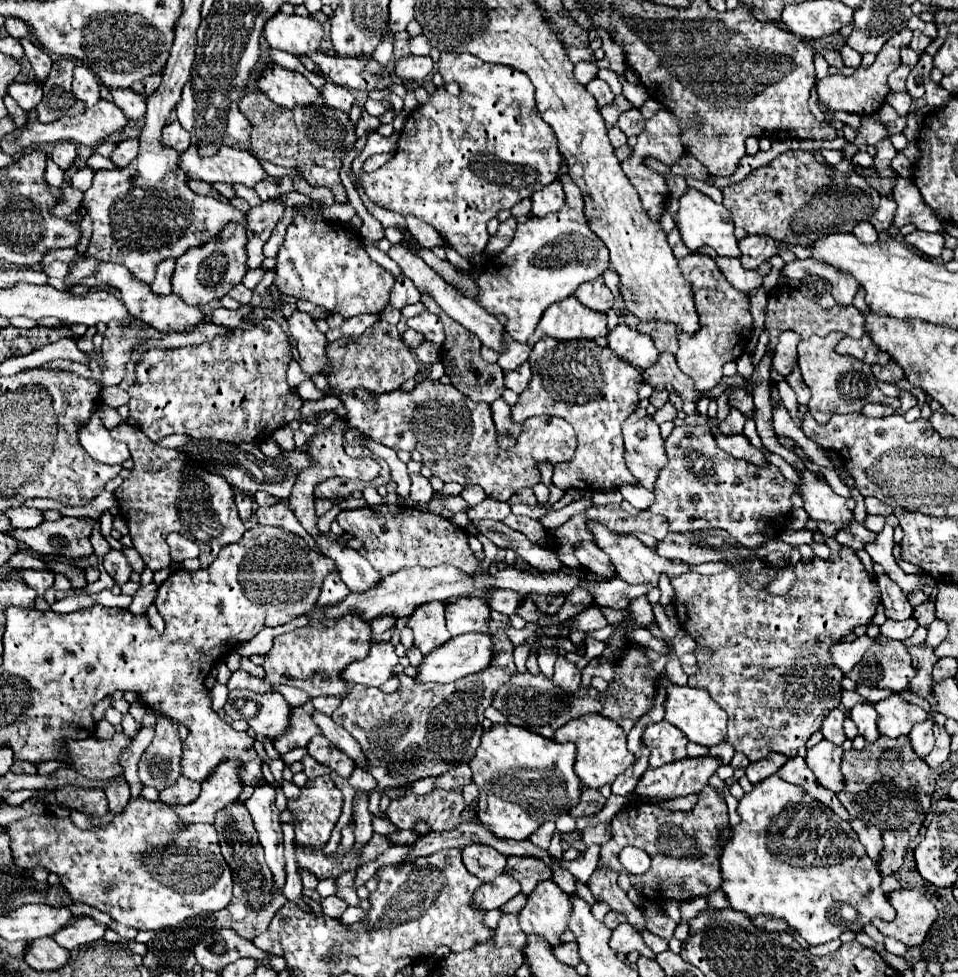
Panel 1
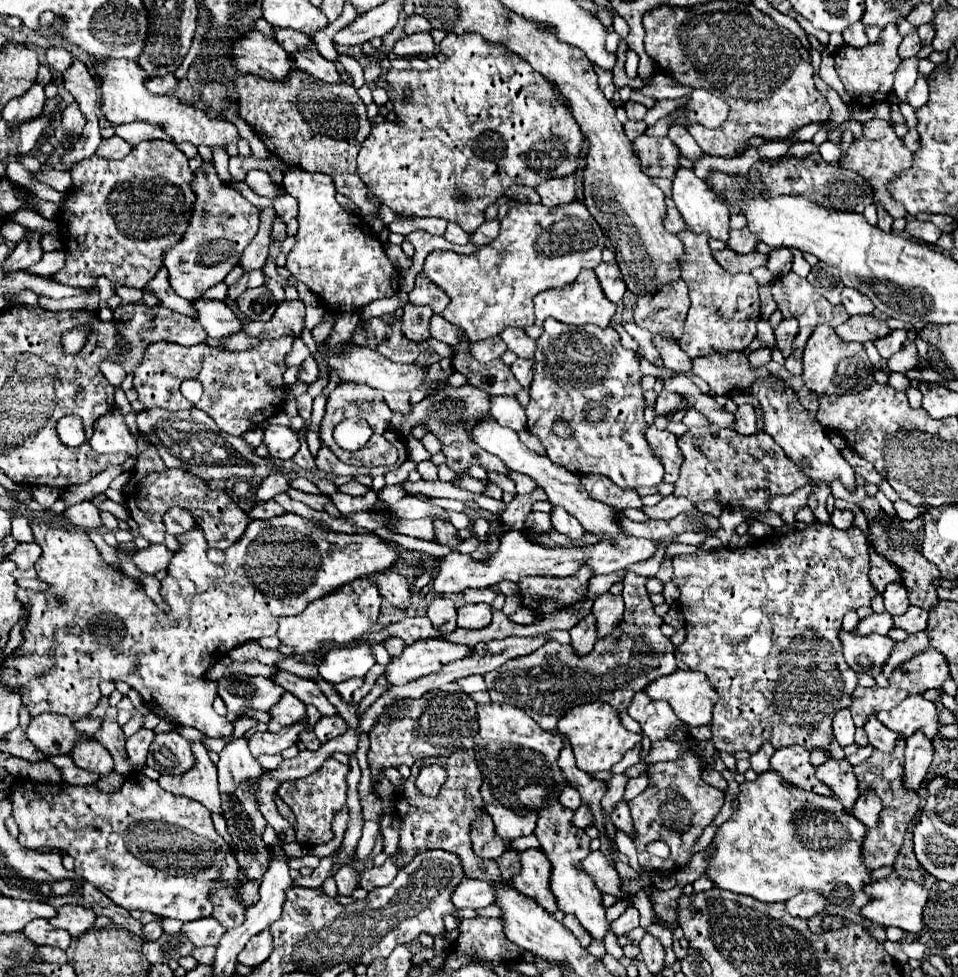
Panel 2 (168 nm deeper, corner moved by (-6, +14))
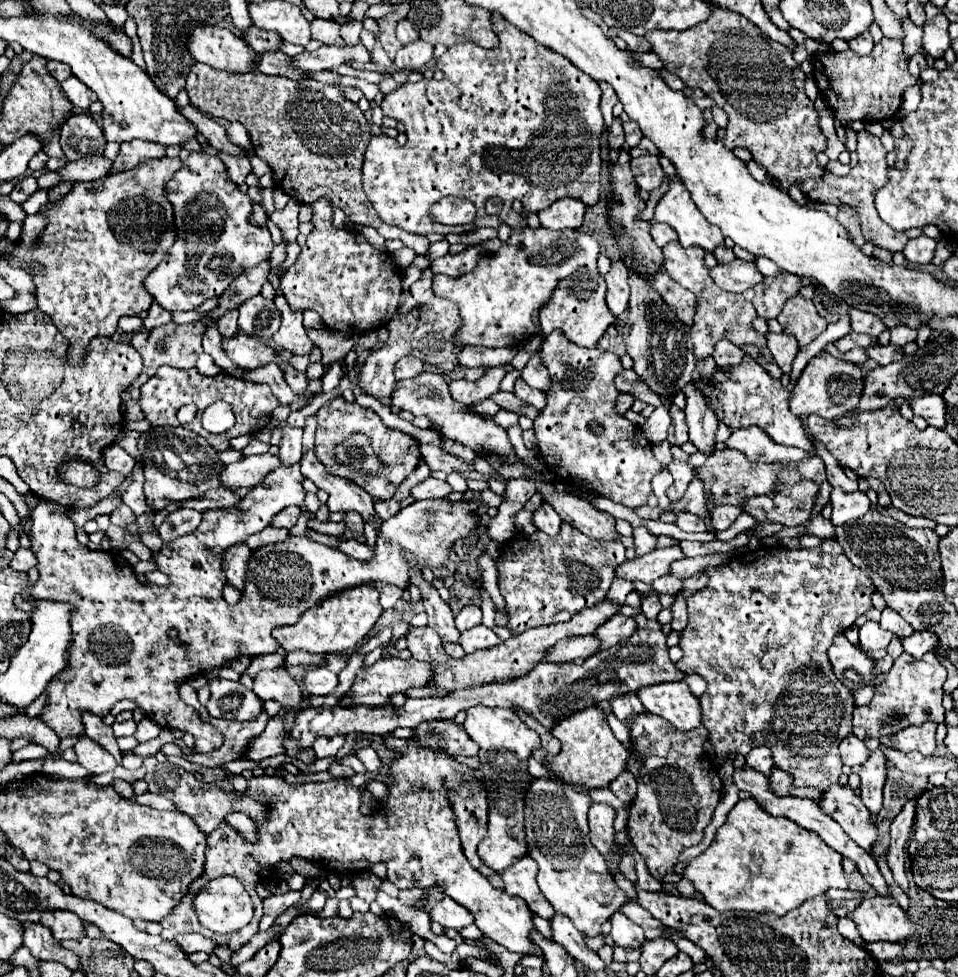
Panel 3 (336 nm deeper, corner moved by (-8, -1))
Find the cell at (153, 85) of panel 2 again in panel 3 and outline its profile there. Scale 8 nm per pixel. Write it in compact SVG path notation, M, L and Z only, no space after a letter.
M191 104L179 108L179 112L181 112L187 120L191 120L193 124L197 124L199 132L209 140L209 144L211 144L213 148L225 150L225 152L229 152L229 154L243 154L243 150L241 150L239 146L235 146L235 144L227 138L227 130L225 130L221 124L217 124L213 118L209 118L207 114L199 114L199 110L193 108Z

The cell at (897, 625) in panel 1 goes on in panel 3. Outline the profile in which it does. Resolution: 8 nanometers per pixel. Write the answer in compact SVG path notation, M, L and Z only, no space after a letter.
M915 632L909 638L903 638L903 648L907 654L911 654L913 658L921 658L927 652L933 652L939 644L937 636L933 632Z

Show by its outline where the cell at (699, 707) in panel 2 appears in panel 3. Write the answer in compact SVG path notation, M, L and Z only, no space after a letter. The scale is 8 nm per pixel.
M667 682L639 688L637 698L643 702L647 712L663 716L677 730L685 732L701 724L699 700L691 694L685 682Z

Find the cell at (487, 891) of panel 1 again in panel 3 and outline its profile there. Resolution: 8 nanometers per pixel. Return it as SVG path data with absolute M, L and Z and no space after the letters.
M423 894L423 896L415 902L415 908L425 910L433 922L439 922L439 924L445 926L445 928L461 930L463 926L473 924L471 914L469 914L467 910L463 910L463 906L457 904L455 900L451 900L449 896L443 896L439 902L435 902L435 904L429 908L427 896Z

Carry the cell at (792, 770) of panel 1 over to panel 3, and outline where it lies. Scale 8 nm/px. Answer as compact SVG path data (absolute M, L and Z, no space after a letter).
M771 768L769 786L771 786L771 792L773 792L775 796L787 796L789 790L793 788L791 776L787 776L787 772L783 772L783 770L779 770L779 768Z

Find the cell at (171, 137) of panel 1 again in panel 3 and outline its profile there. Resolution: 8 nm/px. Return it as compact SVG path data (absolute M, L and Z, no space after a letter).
M131 140L127 144L121 144L119 156L113 160L109 174L133 170L135 166L143 164L145 160L163 158L163 156L165 156L165 148L163 146L151 144L151 142L145 142L145 140Z

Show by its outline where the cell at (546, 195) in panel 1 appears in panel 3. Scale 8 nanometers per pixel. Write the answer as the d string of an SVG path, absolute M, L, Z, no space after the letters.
M559 200L559 204L553 204L551 208L545 208L539 212L539 220L543 228L549 230L577 230L583 224L583 214L585 214L585 204L579 200Z

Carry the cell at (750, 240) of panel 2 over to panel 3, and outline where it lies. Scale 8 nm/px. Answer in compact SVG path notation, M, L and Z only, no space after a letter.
M719 244L715 250L713 250L713 256L719 264L729 264L731 260L735 260L735 254L731 248L727 248L725 244Z

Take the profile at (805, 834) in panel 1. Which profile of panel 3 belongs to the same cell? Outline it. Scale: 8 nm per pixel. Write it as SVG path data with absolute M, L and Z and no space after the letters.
M739 800L733 810L729 812L725 824L717 830L715 840L711 846L695 860L691 860L685 870L683 878L691 880L693 888L703 894L703 900L719 912L727 910L745 910L745 912L773 912L783 916L785 912L797 908L809 898L825 894L829 888L847 888L847 880L841 868L843 856L829 848L815 832L799 828L799 824L771 816L763 812L755 800Z

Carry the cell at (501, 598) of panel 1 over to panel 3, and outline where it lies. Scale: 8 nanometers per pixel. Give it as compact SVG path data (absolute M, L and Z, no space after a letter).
M465 606L457 616L455 616L455 626L459 632L471 630L481 622L481 608L477 606Z

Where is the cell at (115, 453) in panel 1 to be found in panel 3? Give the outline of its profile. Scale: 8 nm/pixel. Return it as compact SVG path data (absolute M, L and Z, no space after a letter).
M111 444L111 448L105 448L103 450L103 460L105 460L107 468L111 468L115 472L121 472L125 476L129 476L133 466L135 466L135 458L131 454L127 454L119 444Z

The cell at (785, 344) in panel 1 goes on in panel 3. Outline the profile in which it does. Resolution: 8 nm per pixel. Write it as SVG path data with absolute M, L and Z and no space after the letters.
M767 332L765 334L767 338L767 348L771 350L775 362L779 364L779 368L789 374L791 372L791 364L795 360L795 354L799 350L799 346L795 344L795 336L787 336L787 334L771 334Z

